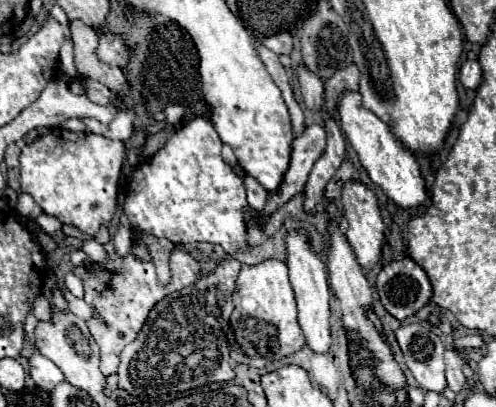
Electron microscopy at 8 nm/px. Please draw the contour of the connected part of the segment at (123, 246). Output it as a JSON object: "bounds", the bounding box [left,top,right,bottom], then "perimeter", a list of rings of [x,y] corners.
{"bounds":[114,213,132,257],"perimeter":[[[122,213],[122,215],[120,215],[120,231],[118,231],[116,237],[114,237],[116,255],[124,257],[124,253],[130,251],[130,245],[132,245],[132,231],[130,231],[130,223],[126,221],[126,215]]]}

